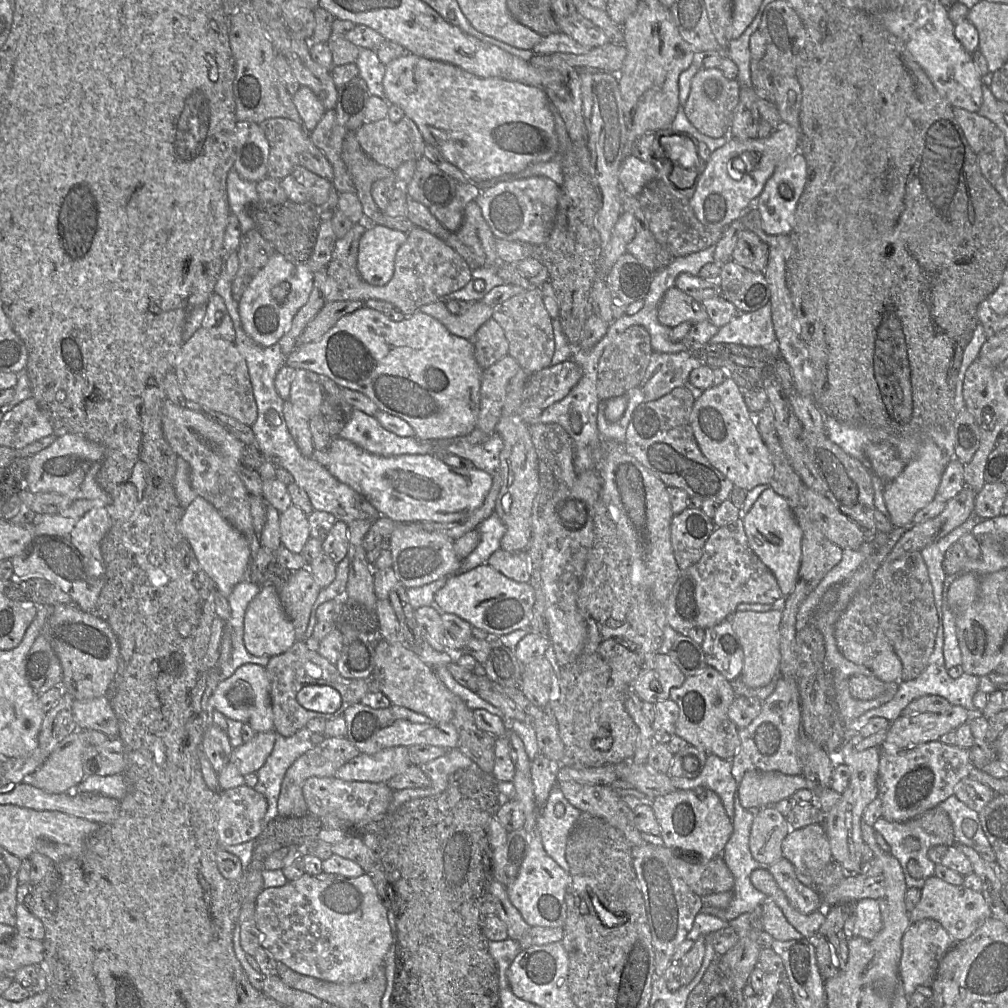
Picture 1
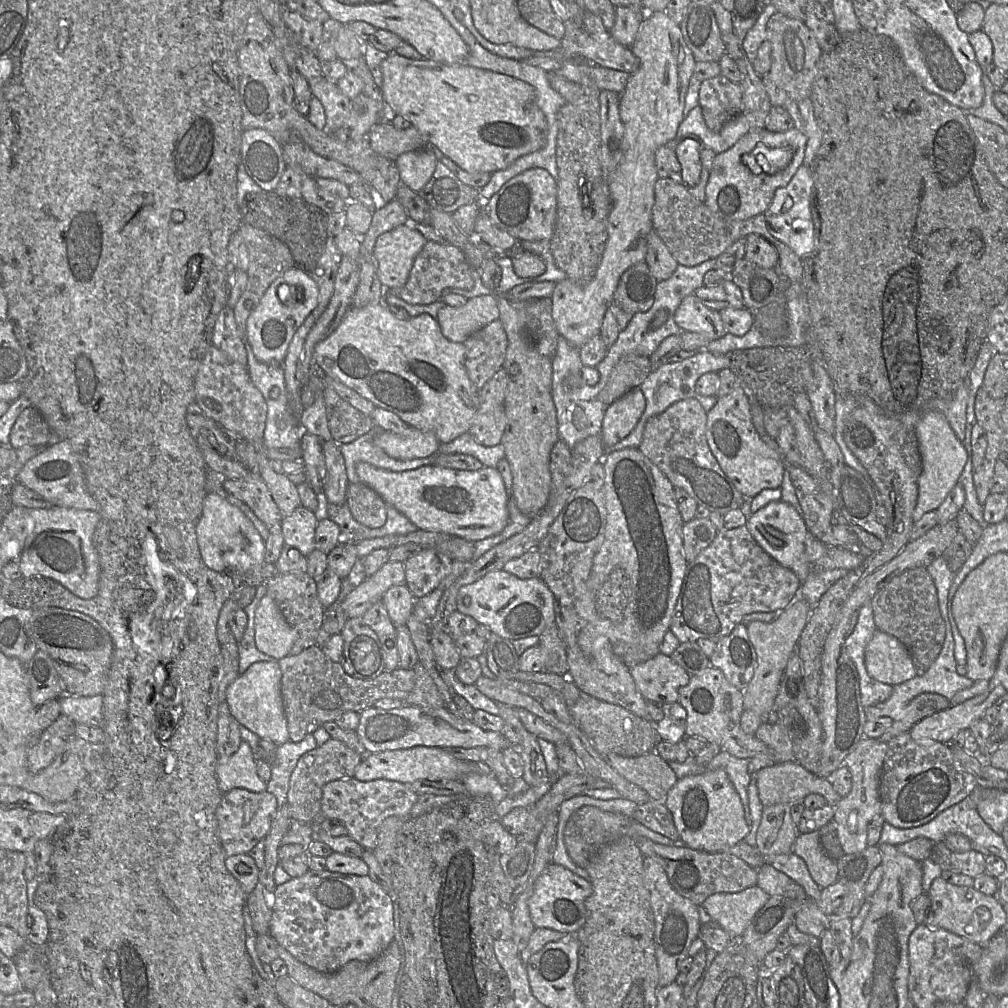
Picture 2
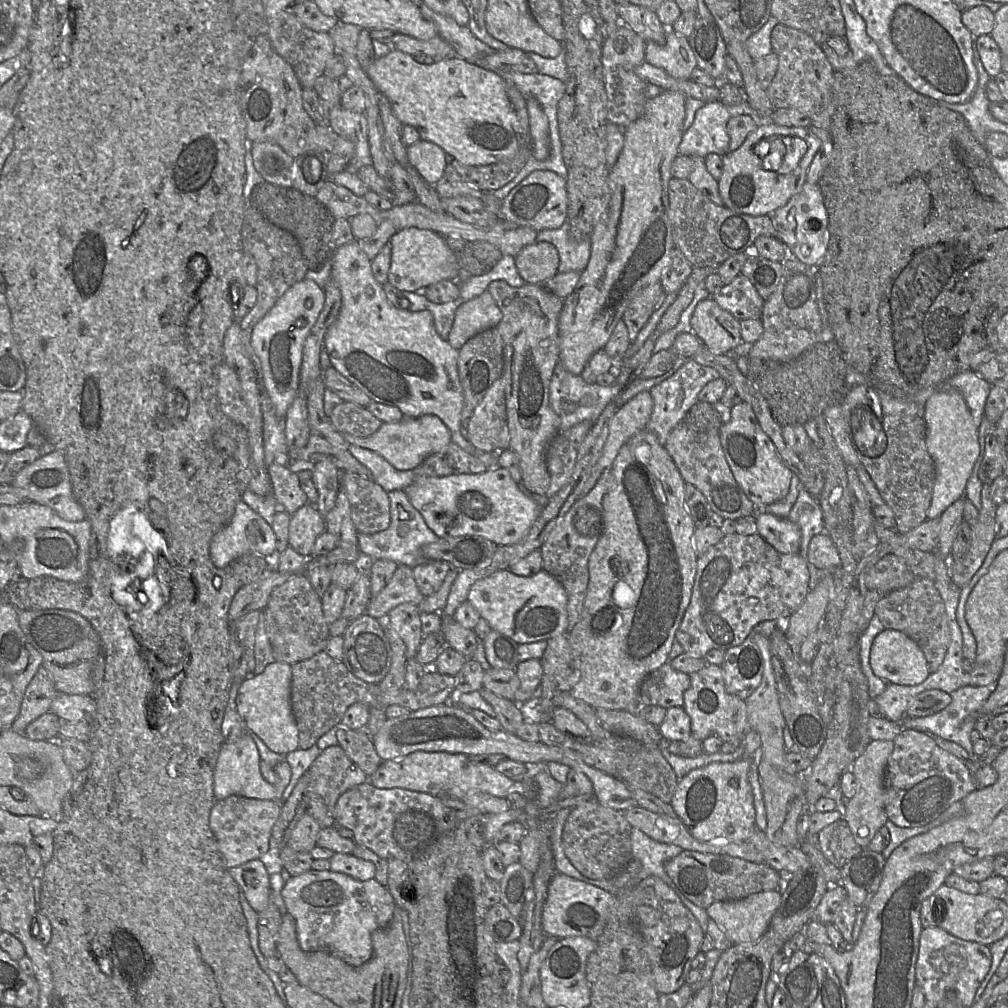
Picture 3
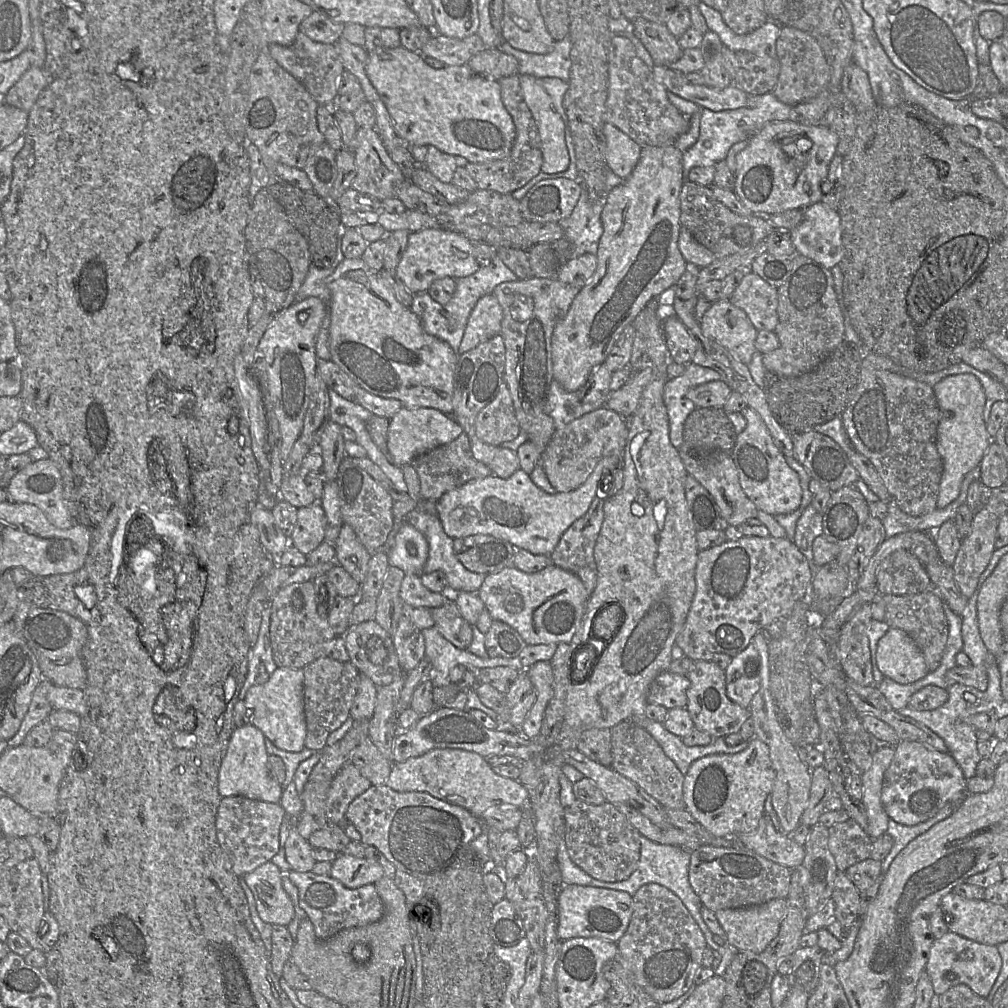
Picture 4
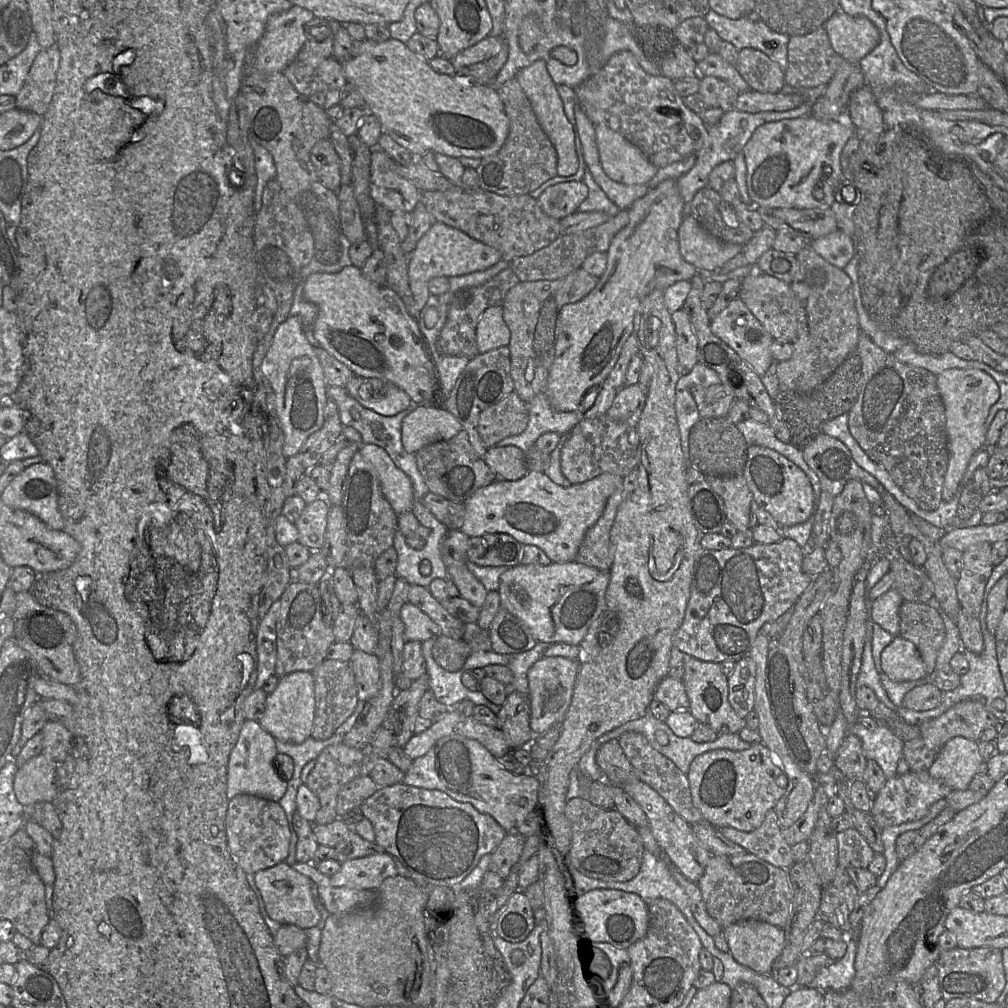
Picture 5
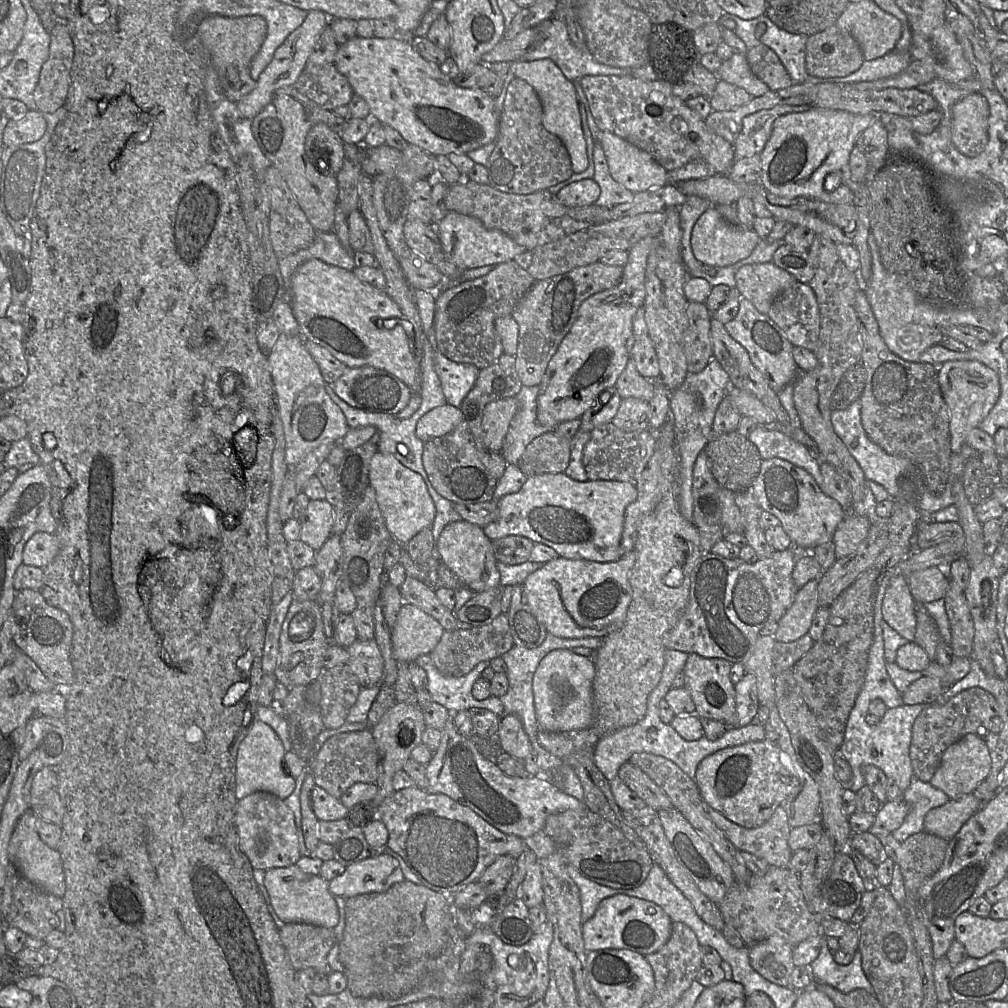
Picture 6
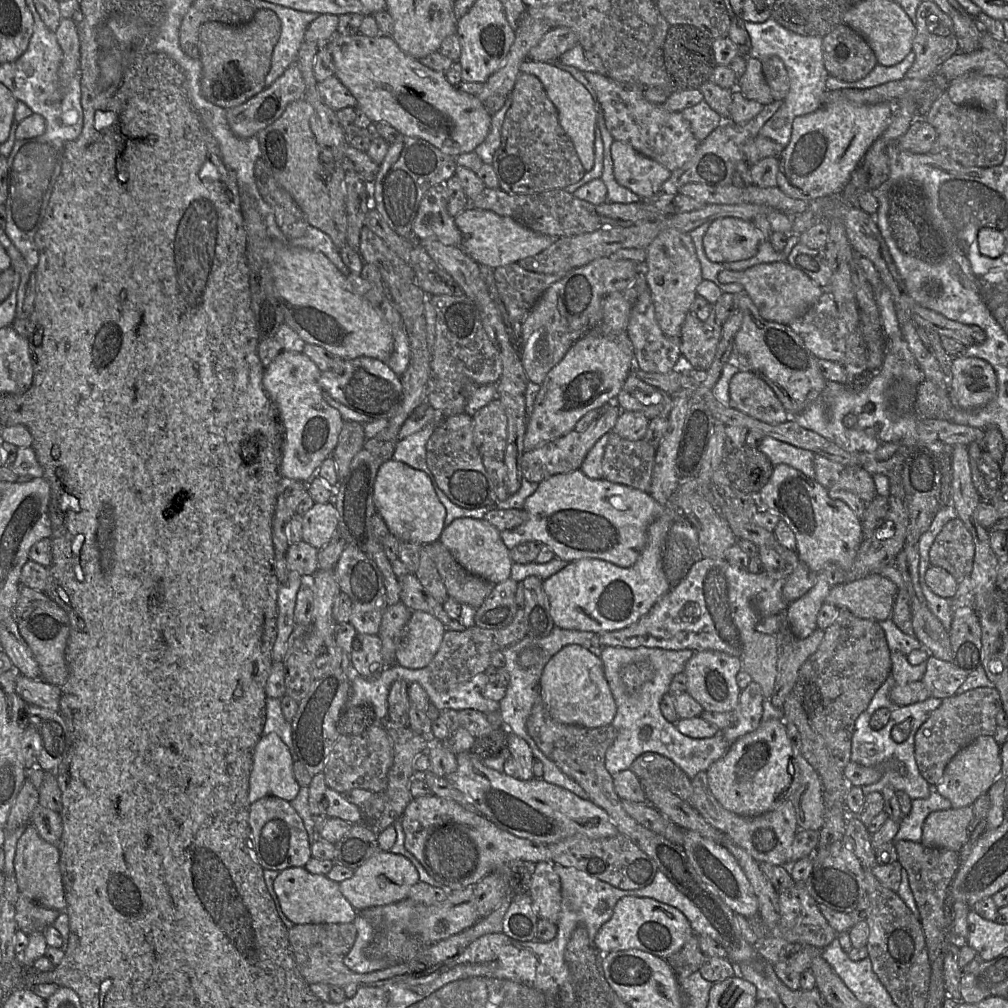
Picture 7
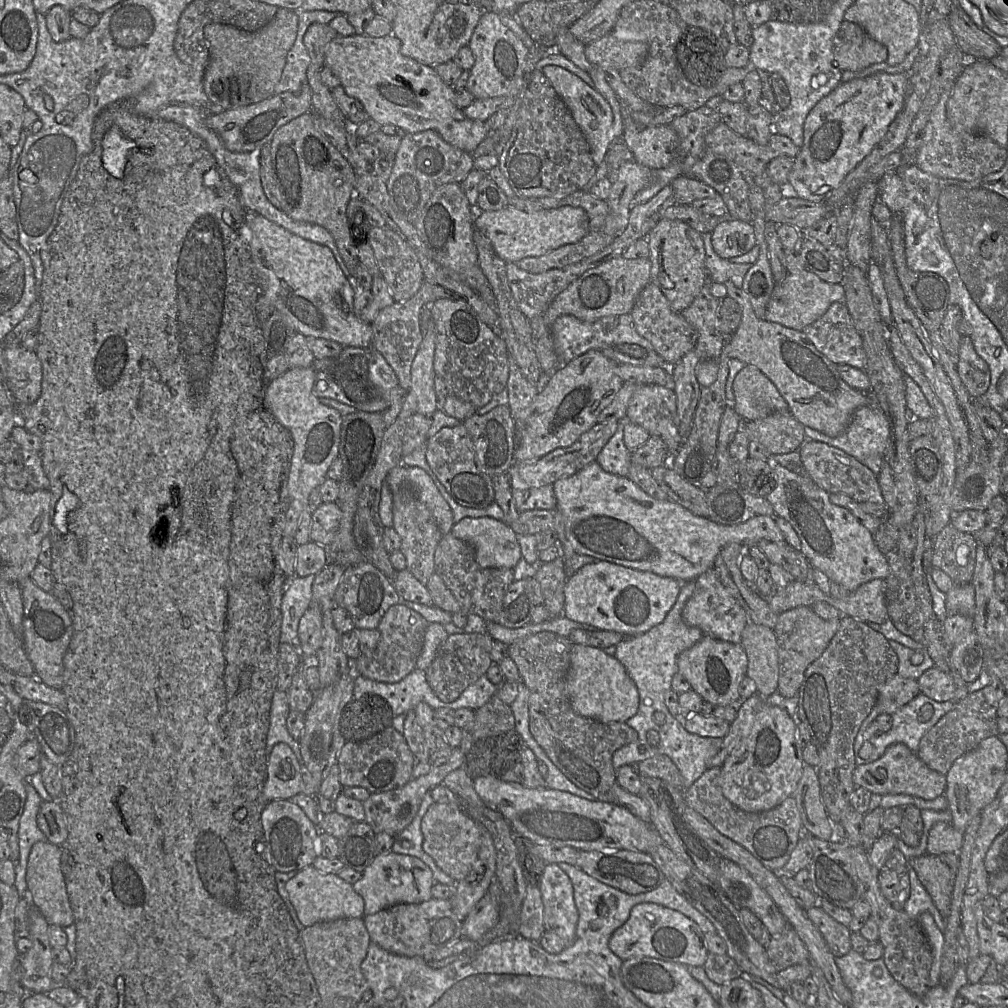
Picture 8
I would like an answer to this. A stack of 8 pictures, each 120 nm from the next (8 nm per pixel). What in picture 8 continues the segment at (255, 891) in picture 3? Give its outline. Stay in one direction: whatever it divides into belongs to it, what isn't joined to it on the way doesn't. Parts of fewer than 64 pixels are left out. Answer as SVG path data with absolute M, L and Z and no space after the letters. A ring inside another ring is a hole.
M313 866L299 870L286 883L289 900L294 907L297 917L305 927L323 921L333 921L342 918L364 917L365 902L353 888L336 874L321 873Z

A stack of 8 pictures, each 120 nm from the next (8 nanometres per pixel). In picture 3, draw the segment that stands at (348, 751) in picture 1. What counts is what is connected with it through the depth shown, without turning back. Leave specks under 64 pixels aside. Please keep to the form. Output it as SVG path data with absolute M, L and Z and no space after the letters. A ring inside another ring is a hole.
M339 745L321 751L307 771L307 813L322 828L335 827L334 809L339 797L347 790L368 782L364 771L352 761Z

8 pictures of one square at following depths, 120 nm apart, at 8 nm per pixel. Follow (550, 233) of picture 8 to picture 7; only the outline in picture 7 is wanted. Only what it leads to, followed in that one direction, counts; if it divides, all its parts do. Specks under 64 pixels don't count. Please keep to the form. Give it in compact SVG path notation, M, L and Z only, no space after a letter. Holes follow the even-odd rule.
M466 208L454 217L462 234L460 248L479 265L497 268L534 256L552 245L558 238L535 232L509 216L490 210Z

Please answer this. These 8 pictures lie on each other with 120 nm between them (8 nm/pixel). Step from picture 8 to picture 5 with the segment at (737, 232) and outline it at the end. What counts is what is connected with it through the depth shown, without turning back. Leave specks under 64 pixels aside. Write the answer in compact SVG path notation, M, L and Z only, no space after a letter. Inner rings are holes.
M688 215L679 227L678 241L682 257L701 272L718 271L744 246L719 240Z

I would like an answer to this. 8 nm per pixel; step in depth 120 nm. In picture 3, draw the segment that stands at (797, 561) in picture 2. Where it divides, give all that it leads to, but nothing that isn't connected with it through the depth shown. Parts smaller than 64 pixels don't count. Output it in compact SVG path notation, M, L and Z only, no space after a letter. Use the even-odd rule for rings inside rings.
M758 512L757 533L776 551L782 554L798 554L801 532L797 524L788 518Z

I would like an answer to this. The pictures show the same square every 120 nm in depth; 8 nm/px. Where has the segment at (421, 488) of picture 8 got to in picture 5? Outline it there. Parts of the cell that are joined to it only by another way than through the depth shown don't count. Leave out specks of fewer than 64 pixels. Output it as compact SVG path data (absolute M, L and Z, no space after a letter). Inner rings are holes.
M373 444L361 445L358 453L375 469L384 497L398 516L411 512L415 503L411 479L399 469L387 452Z

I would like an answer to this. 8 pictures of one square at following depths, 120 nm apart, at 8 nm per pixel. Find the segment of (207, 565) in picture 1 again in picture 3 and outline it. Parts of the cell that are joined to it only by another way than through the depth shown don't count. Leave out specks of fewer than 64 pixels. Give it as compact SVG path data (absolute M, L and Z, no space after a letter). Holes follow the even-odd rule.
M240 501L236 505L230 522L213 537L210 545L210 557L216 567L223 568L236 558L249 552L272 557L275 560L278 554L276 535L271 524L267 523L262 516L251 509L246 503Z

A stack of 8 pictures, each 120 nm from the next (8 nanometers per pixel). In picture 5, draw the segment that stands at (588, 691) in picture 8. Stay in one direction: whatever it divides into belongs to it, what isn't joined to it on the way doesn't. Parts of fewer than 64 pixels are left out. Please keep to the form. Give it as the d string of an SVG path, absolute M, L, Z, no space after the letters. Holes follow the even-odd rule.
M560 656L543 657L528 672L531 706L530 727L535 736L561 724L572 701L580 664L577 660Z

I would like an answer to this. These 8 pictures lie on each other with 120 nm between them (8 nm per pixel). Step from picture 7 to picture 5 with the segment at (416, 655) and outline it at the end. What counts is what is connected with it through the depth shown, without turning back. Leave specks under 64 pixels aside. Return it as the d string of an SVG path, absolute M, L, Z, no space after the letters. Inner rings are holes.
M407 602L400 610L406 641L423 642L441 635L439 626L417 606Z

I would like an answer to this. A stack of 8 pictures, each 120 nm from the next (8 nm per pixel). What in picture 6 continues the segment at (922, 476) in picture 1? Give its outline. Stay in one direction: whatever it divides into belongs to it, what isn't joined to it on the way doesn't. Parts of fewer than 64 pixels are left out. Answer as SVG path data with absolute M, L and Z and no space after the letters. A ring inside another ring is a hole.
M948 361L939 366L938 381L947 404L950 419L951 452L957 453L965 444L968 433L978 428L997 403L1000 381L997 373L979 361Z

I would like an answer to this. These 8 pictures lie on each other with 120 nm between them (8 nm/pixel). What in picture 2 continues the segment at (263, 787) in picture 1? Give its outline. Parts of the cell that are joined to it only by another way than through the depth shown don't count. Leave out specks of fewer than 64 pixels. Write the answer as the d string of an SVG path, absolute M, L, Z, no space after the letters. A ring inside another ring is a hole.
M309 734L300 742L289 741L277 746L267 791L276 797L280 808L287 802L290 777L298 761L304 754L317 748L318 744L314 735Z

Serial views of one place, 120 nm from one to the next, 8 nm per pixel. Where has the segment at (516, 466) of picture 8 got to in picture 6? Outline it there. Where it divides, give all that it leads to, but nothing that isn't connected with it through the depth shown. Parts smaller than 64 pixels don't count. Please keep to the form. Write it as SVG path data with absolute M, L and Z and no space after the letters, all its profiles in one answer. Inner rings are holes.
M614 385L604 390L579 418L581 426L578 431L591 432L599 425L611 422L620 402L621 397ZM549 431L534 438L517 466L526 476L564 472L570 460L571 439Z

